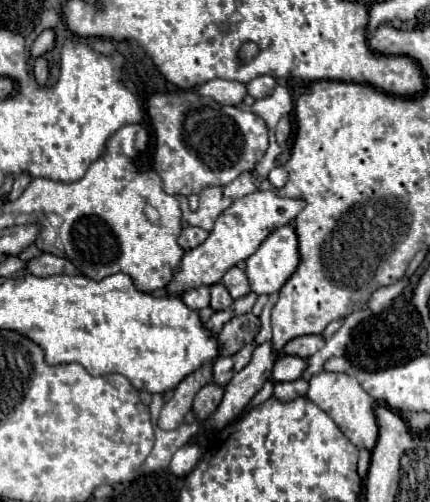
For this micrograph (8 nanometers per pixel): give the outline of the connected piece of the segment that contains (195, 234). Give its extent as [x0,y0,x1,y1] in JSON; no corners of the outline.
[177,225,207,251]

